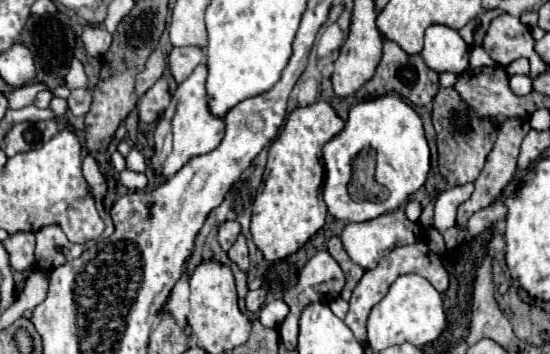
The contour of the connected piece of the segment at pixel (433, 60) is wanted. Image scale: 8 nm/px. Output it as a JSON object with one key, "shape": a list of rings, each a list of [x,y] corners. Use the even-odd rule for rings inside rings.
{"shape":[[[431,25],[425,31],[425,47],[421,51],[423,61],[437,73],[461,75],[469,67],[469,45],[459,33],[445,25]]]}

